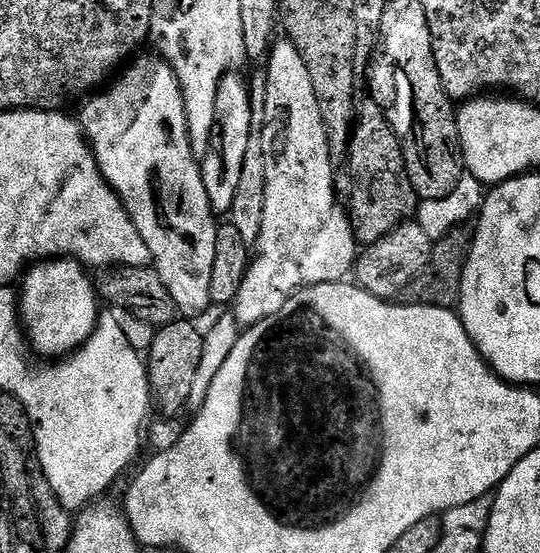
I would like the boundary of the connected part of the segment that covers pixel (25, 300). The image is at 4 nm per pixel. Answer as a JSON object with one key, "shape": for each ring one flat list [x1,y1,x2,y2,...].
{"shape":[[60,258,49,262,39,262,31,265,25,271,22,282,22,294,17,299,16,305,24,331,24,337,38,354,43,354,46,360,61,360,79,350,90,339,92,332,98,326,100,309,98,310,99,295,96,293,95,283,90,283,82,263,68,258]]}

